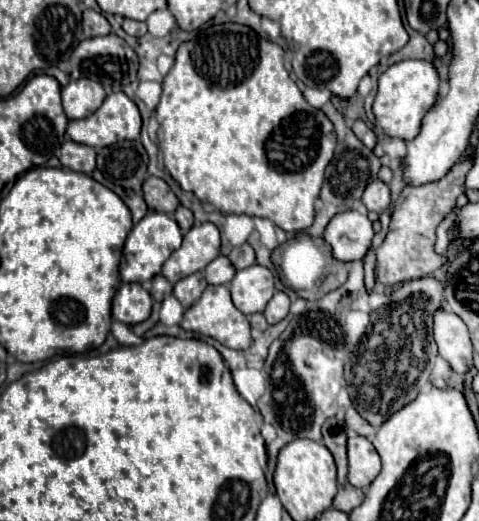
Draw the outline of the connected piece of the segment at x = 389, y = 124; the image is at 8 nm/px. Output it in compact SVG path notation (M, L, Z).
M405 60L387 68L379 76L379 90L373 102L375 124L391 138L401 138L405 142L415 140L421 132L421 122L425 112L437 102L439 96L439 76L431 62L425 60Z

